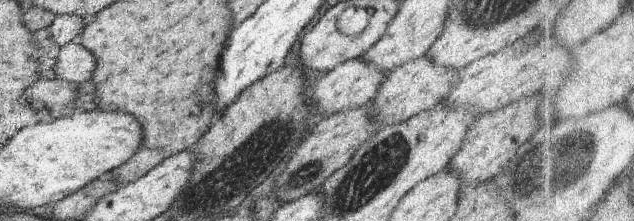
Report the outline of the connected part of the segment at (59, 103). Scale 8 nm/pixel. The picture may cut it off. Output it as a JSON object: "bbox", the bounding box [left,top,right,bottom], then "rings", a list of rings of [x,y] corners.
{"bbox":[24,79,79,118],"rings":[[[42,79],[27,88],[24,94],[26,94],[26,98],[32,98],[32,100],[38,100],[40,104],[44,104],[44,112],[48,108],[52,118],[60,118],[64,114],[72,114],[70,108],[77,108],[74,106],[74,98],[78,95],[78,86],[79,84],[66,82],[66,80]]]}

